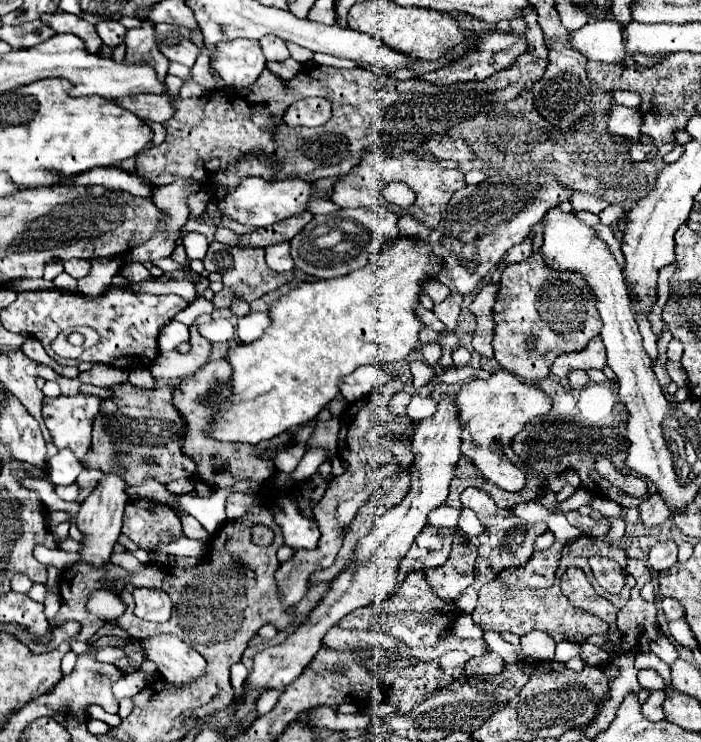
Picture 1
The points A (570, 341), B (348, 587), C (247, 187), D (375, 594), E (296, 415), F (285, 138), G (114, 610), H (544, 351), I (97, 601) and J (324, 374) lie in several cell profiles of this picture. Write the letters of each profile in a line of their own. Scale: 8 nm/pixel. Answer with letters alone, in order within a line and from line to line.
A H
B D
C
E J
F
G I

